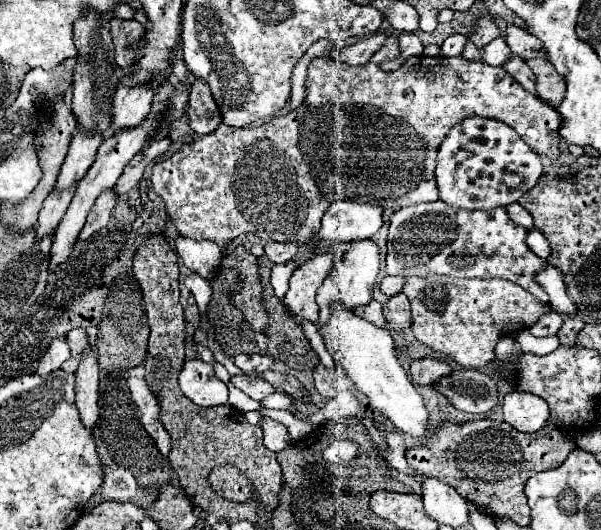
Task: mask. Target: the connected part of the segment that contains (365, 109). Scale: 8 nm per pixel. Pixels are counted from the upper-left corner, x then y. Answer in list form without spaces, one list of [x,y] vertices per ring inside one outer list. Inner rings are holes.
[[[387,36],[387,40],[383,42],[383,46],[373,54],[373,58],[363,64],[363,66],[349,66],[349,64],[335,64],[329,56],[321,56],[321,58],[313,58],[309,68],[307,68],[307,80],[305,80],[305,90],[307,96],[303,100],[303,104],[285,114],[285,116],[277,116],[273,120],[269,120],[267,124],[259,126],[259,128],[237,129],[227,124],[221,124],[215,132],[201,136],[199,140],[193,140],[189,144],[185,144],[179,152],[175,152],[169,160],[165,162],[157,162],[153,166],[153,190],[165,200],[165,208],[169,214],[169,220],[175,224],[179,236],[183,238],[193,238],[193,240],[211,240],[217,246],[221,246],[221,250],[227,248],[229,242],[233,242],[239,234],[255,234],[259,238],[265,240],[275,240],[275,242],[297,242],[297,244],[311,244],[315,240],[315,232],[319,232],[321,226],[321,218],[325,214],[325,210],[329,208],[331,202],[337,200],[357,200],[357,202],[367,202],[367,204],[375,204],[379,200],[389,200],[395,202],[397,206],[413,206],[413,204],[421,204],[421,202],[435,202],[439,198],[437,192],[437,184],[435,184],[435,176],[433,176],[433,162],[437,158],[437,148],[443,142],[443,136],[451,130],[451,126],[455,126],[459,120],[463,120],[465,116],[483,116],[483,118],[493,118],[493,120],[501,120],[507,126],[511,126],[529,146],[531,150],[539,150],[551,158],[559,156],[559,114],[555,112],[555,108],[551,108],[549,104],[541,102],[539,98],[531,96],[525,88],[521,88],[521,84],[517,84],[515,78],[511,78],[503,68],[491,68],[479,62],[469,62],[463,56],[455,56],[455,58],[445,58],[445,56],[437,56],[437,58],[429,58],[429,56],[411,56],[403,62],[403,66],[395,72],[383,72],[381,70],[381,62],[383,60],[391,60],[391,58],[399,58],[401,56],[401,48],[399,48],[399,38],[397,36]]]

